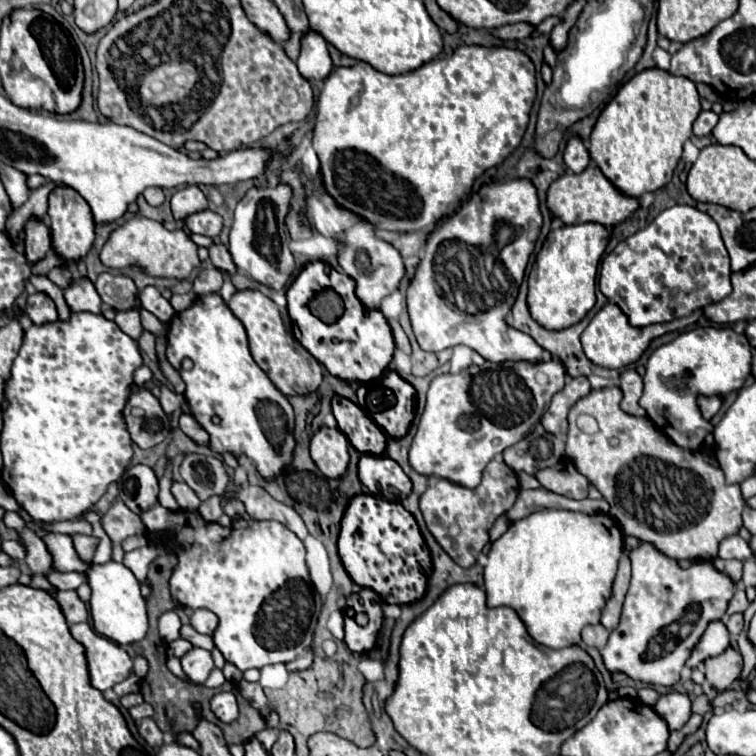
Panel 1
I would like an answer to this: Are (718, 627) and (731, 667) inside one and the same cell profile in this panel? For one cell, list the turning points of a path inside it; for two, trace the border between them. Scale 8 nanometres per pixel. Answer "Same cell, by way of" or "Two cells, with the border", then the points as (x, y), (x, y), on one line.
Two cells, with the border (703, 669), (703, 664), (707, 659), (719, 656), (721, 653), (723, 653), (723, 651), (726, 651), (730, 647)

